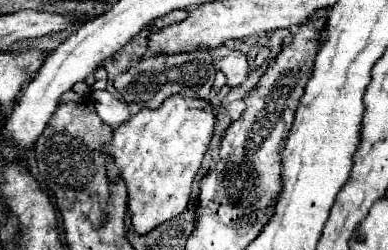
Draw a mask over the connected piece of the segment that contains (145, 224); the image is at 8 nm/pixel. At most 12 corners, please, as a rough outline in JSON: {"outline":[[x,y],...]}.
{"outline":[[175,94],[113,130],[137,234],[181,214],[215,134]]}

